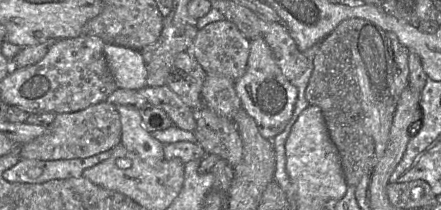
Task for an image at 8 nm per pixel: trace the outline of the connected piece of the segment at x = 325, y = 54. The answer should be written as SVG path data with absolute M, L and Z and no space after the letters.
M346 19L319 43L311 65L305 99L321 109L329 136L340 155L344 179L356 188L361 178L372 172L386 150L398 102L388 59L386 32L365 19Z

